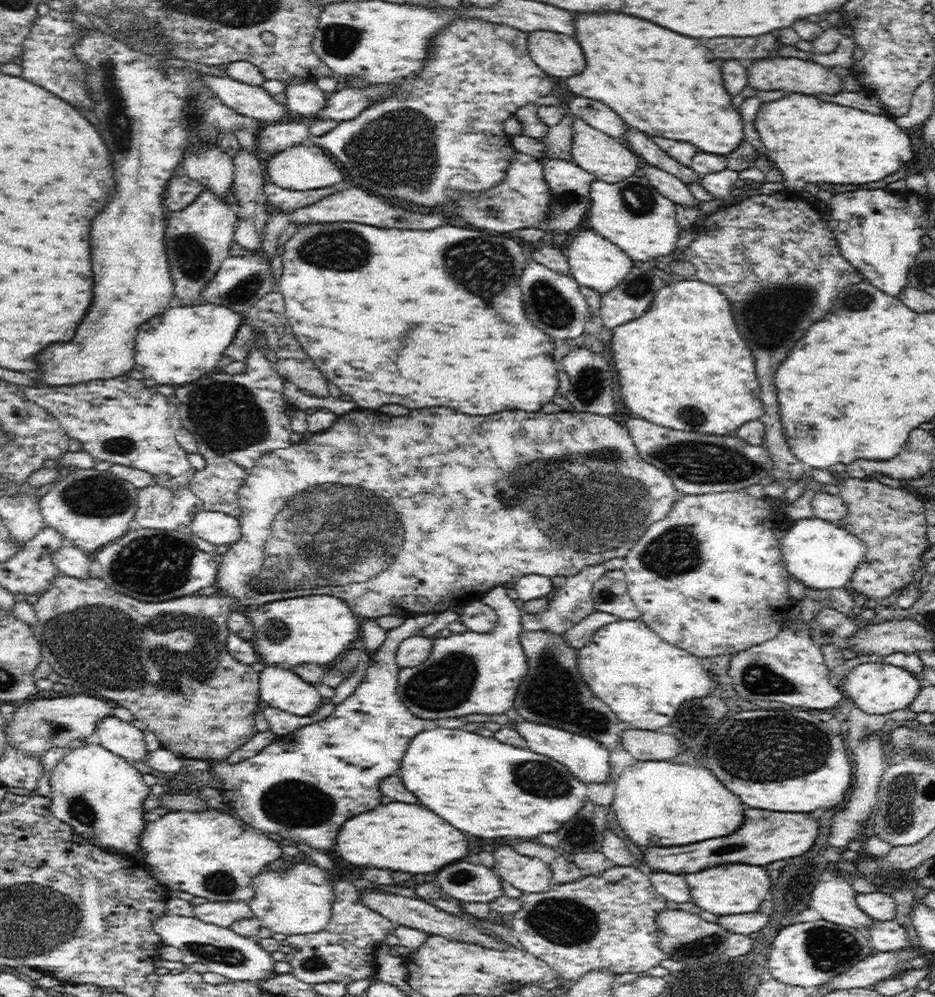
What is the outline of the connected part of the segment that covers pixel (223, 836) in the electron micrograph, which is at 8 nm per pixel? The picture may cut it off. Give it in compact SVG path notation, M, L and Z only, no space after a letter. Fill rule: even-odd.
M208 807L203 811L172 811L162 815L158 818L158 820L147 823L140 835L139 845L147 852L147 855L144 857L144 861L147 864L148 871L150 871L151 878L154 878L156 881L166 885L170 892L173 890L184 890L184 892L188 892L188 894L192 894L194 897L202 896L202 898L208 898L208 900L212 902L240 900L249 902L255 895L254 887L251 885L253 878L257 874L260 874L260 870L262 870L264 866L268 866L268 864L271 863L278 863L280 862L280 858L284 858L282 849L278 845L276 837L262 832L260 829L255 829L252 825L244 823L242 819L238 820L238 818L235 818L233 815L212 807Z

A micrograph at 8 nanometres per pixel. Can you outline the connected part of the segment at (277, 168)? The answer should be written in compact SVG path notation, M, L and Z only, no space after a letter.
M302 142L290 146L281 153L273 154L264 164L266 177L269 178L276 186L290 190L312 190L326 185L333 185L339 182L341 178L340 169L336 160L321 146Z

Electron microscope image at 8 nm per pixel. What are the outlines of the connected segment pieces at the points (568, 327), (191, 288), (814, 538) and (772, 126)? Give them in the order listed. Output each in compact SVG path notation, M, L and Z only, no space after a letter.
M528 259L520 280L520 288L528 318L532 320L534 326L549 334L554 341L578 338L584 334L589 306L586 297L579 289L578 282L570 274L560 274L534 259Z
M207 187L198 194L198 198L192 204L178 212L169 213L166 218L164 241L175 295L182 304L198 299L206 284L214 278L221 262L230 256L237 220L238 216L231 204Z
M811 517L786 530L781 541L781 553L788 572L808 589L830 591L845 588L866 554L866 545L857 536L848 533L839 524Z
M794 93L788 98L782 98L778 102L764 102L762 104L766 108L766 112L760 112L758 118L756 118L756 130L760 132L762 136L762 142L768 150L768 156L770 160L776 162L776 166L782 170L784 174L784 186L791 192L799 192L804 188L804 184L808 182L830 182L830 184L866 184L866 182L872 182L872 186L876 184L883 184L884 182L876 182L876 180L882 180L884 176L892 174L894 172L894 177L899 176L899 171L902 170L902 166L908 161L913 161L915 156L915 151L912 149L912 140L908 137L908 134L899 127L892 116L880 115L880 114L870 114L870 112L862 112L862 110L854 110L850 106L838 106L838 104L830 104L830 102L824 102L824 100L818 100L814 98L814 95L804 95Z

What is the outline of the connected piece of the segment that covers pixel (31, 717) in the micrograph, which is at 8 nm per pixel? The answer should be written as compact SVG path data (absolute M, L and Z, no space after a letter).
M89 693L64 696L64 698L35 699L16 708L7 717L7 742L26 753L28 757L42 760L49 748L72 746L74 740L90 741L94 738L98 720L110 716L113 710L106 701Z

